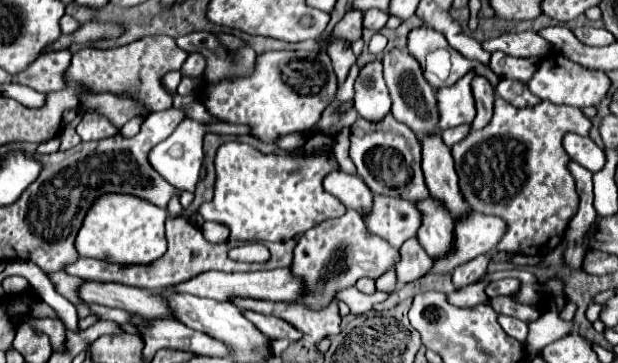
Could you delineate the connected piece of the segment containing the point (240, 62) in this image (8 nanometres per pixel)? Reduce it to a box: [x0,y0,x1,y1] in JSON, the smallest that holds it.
[177,33,257,84]

